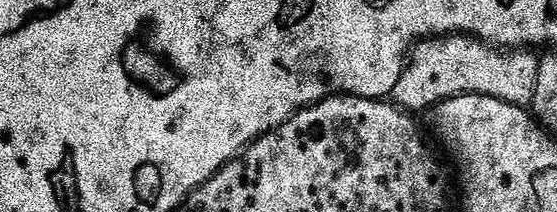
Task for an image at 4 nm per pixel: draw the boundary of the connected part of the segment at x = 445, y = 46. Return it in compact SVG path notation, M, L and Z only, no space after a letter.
M435 35L423 39L415 44L408 57L408 64L403 69L400 79L396 83L392 94L393 100L403 110L429 110L439 101L446 101L449 97L461 97L464 93L484 93L501 101L511 103L521 102L522 96L533 94L538 78L539 58L533 57L530 51L503 51L501 48L488 45L469 35Z

